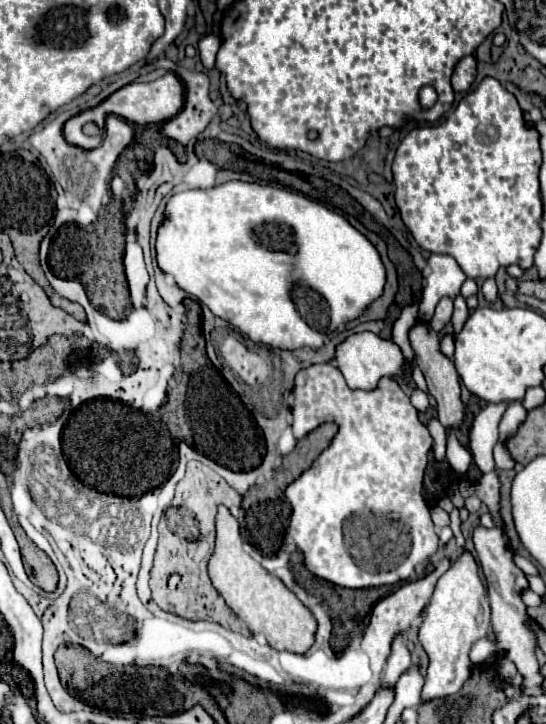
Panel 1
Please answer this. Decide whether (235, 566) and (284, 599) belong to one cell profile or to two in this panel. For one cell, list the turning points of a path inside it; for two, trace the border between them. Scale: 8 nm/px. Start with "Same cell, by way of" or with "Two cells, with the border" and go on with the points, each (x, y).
Same cell, by way of (256, 586)

